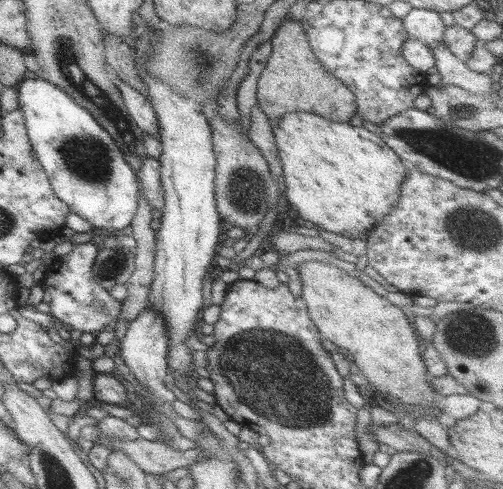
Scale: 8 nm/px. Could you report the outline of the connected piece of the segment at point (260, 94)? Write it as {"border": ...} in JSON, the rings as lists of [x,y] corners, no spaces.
{"border":[[[285,18],[271,39],[272,52],[257,83],[257,104],[261,111],[277,124],[285,114],[305,112],[329,121],[347,123],[356,115],[355,94],[333,77],[317,59],[299,18]]]}

